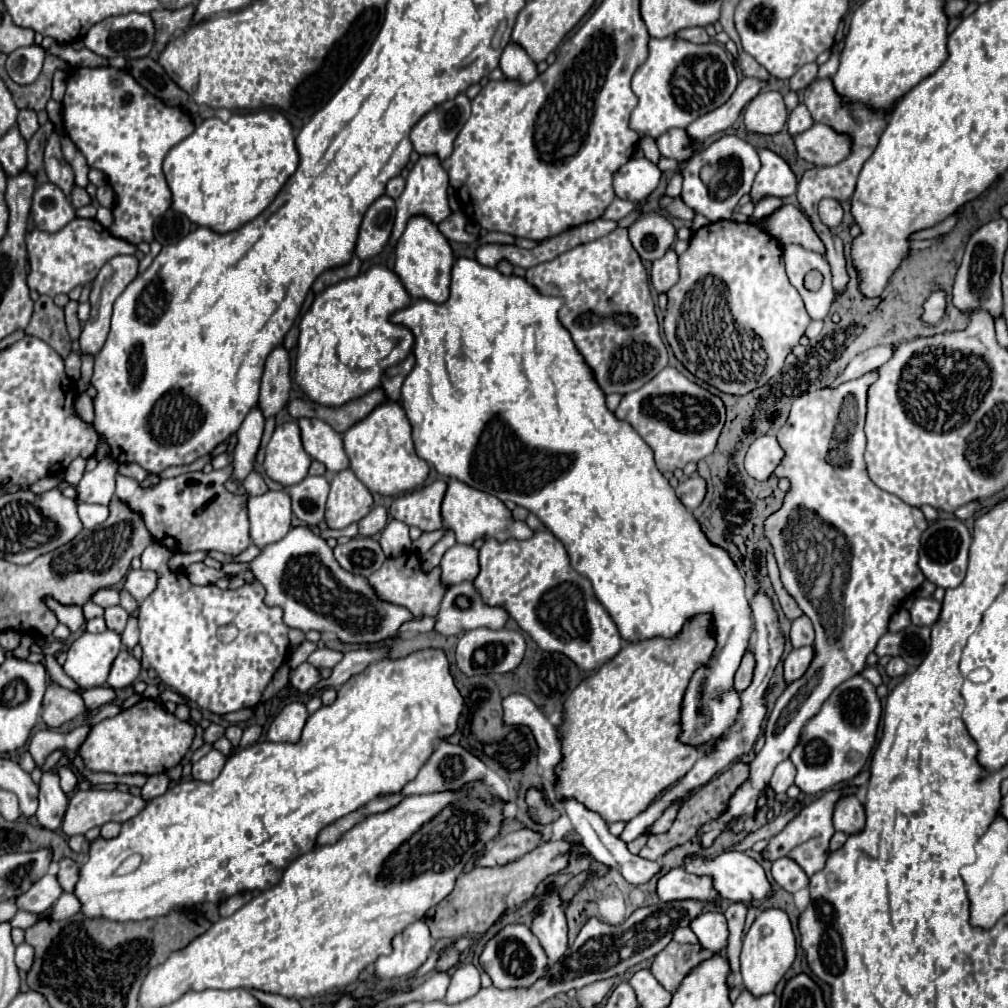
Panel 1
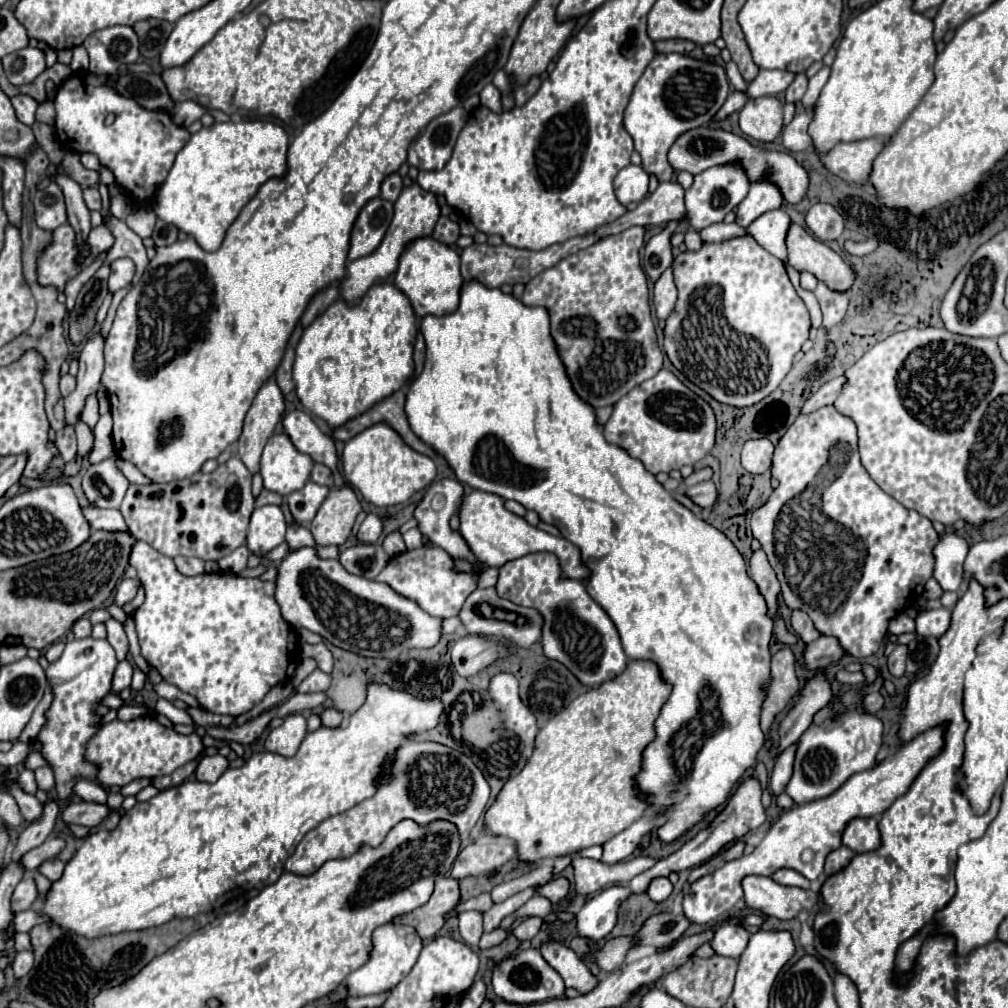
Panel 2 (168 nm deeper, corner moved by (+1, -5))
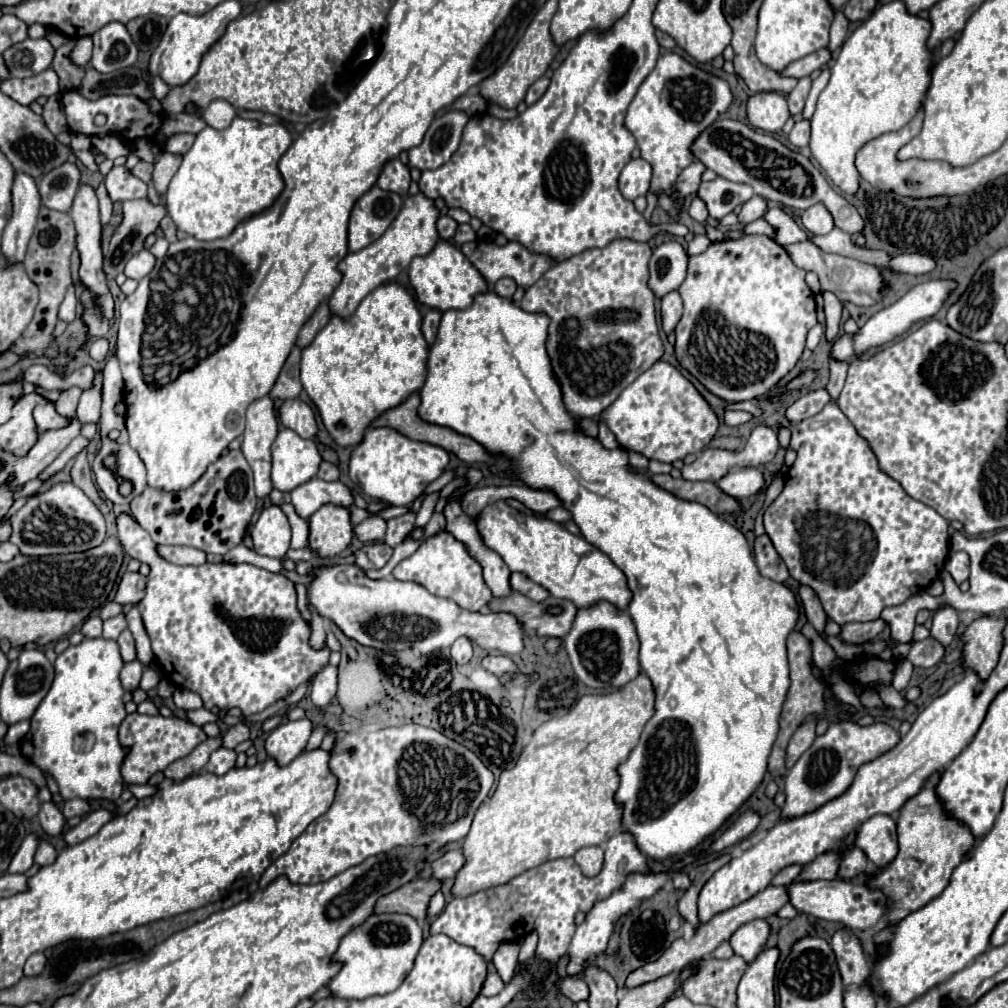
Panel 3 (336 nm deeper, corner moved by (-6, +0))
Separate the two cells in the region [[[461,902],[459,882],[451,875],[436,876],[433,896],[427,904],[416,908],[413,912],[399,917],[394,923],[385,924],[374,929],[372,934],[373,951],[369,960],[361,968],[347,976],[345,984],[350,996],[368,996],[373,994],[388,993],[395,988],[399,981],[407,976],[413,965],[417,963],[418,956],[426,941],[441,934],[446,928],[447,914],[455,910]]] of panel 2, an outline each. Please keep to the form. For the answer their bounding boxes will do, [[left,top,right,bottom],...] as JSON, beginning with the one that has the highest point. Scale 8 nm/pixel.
[[395,875,461,942],[346,922,425,997]]

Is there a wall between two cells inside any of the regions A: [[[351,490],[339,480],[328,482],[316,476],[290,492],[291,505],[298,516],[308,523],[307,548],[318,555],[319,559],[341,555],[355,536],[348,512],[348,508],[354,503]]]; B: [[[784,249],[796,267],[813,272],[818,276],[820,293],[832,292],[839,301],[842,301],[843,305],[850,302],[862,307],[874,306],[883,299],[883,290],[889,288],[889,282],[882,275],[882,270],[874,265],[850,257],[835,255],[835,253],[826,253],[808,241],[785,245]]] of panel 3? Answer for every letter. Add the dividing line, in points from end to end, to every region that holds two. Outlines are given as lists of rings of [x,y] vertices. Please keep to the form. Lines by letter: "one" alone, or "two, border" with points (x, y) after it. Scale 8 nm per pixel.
A: two, border (347, 508), (331, 503), (323, 504), (306, 519)
B: one

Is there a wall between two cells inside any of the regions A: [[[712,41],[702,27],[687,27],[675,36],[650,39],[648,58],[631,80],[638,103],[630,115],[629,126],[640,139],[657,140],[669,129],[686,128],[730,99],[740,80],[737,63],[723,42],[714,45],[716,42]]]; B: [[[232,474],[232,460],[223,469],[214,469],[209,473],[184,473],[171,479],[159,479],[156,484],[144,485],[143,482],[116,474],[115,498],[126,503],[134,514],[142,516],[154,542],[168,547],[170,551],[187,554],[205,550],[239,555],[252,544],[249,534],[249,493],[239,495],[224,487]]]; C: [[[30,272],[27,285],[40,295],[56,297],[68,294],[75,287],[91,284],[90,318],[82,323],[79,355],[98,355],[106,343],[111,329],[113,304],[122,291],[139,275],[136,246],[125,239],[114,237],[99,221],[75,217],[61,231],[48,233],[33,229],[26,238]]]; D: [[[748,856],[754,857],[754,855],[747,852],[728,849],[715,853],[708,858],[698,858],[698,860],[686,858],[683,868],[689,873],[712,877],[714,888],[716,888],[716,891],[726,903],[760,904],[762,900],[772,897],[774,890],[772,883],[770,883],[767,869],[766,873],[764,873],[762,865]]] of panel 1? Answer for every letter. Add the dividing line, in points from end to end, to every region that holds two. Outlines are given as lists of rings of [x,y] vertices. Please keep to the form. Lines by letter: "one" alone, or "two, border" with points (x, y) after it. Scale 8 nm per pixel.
A: two, border (674, 38), (682, 38), (694, 43), (712, 42)
B: one
C: two, border (134, 254), (115, 254), (112, 256), (99, 269), (91, 284)
D: one

